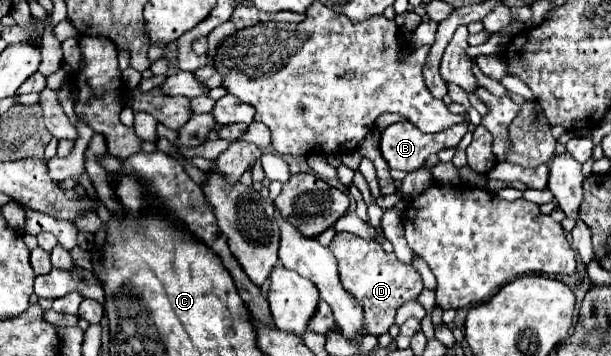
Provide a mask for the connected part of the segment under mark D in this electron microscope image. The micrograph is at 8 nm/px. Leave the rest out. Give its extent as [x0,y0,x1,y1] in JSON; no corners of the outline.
[329,232,423,336]

